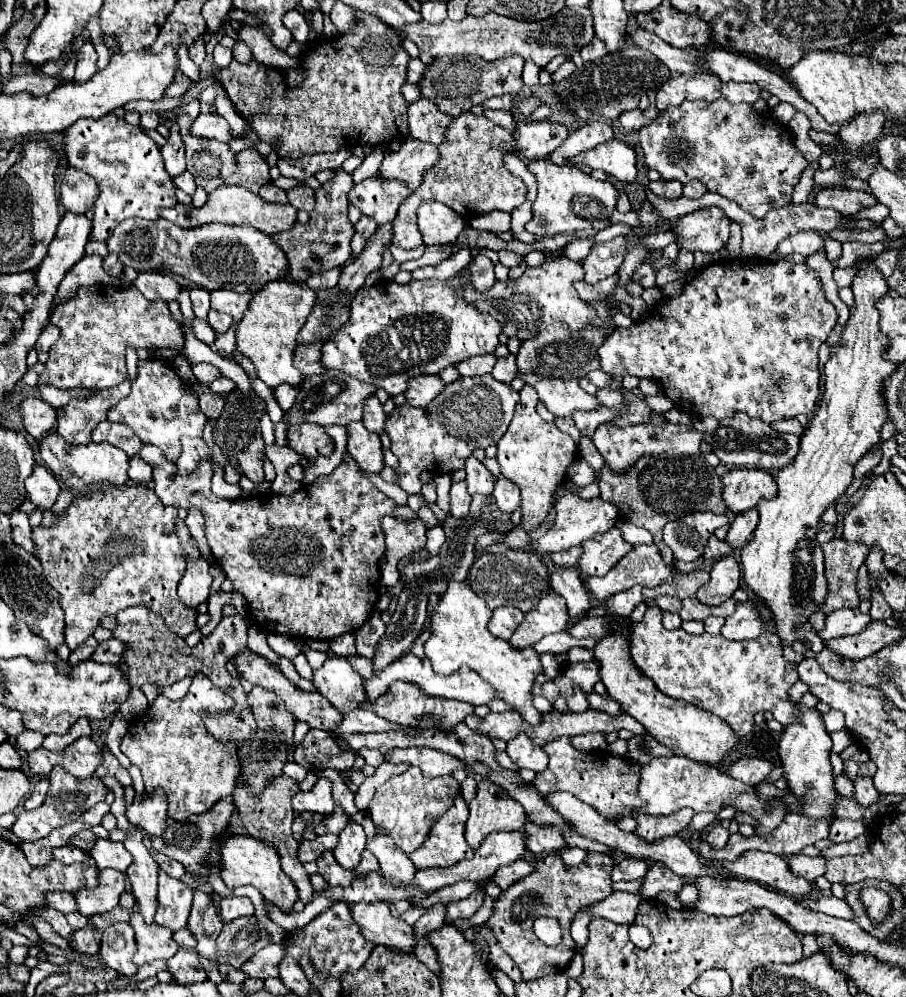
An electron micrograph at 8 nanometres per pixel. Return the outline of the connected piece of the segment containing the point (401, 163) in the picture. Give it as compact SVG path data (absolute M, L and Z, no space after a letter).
M405 141L397 153L387 153L381 167L379 177L381 179L397 179L407 183L407 187L413 187L413 191L419 187L423 171L429 169L439 159L439 151L435 145L427 145L421 141Z

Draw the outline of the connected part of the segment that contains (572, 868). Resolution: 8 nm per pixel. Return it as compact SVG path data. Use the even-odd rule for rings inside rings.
M553 853L535 861L535 871L531 875L523 877L519 883L513 883L499 895L493 907L493 919L489 919L487 925L493 929L501 949L521 969L523 981L539 979L551 973L563 973L567 969L569 961L575 955L575 941L571 939L569 933L571 921L581 909L595 905L613 893L611 887L613 865L615 865L613 859L603 853L587 853L585 861L579 865L565 865L561 857ZM539 915L549 915L559 921L563 929L559 945L547 947L537 939L537 935L533 933L533 921Z

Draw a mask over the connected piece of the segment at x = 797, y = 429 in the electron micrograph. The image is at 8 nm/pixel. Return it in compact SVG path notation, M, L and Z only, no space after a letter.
M783 419L783 421L777 421L771 425L775 431L779 433L795 433L795 435L801 435L805 429L803 425L797 421L797 419Z

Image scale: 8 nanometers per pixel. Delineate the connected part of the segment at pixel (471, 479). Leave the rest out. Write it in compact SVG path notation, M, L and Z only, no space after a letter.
M473 455L465 461L465 471L467 471L467 491L471 495L475 493L483 493L483 495L491 495L493 487L495 487L495 477L489 473L489 469L477 461Z

